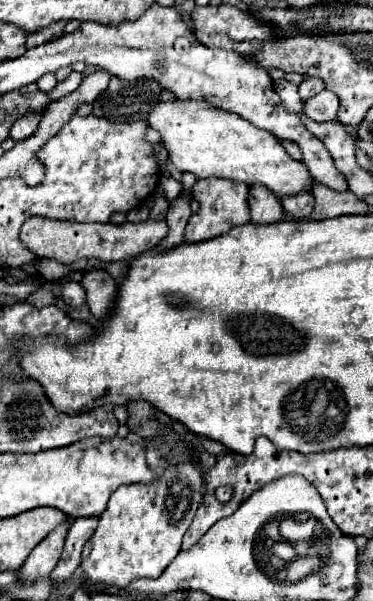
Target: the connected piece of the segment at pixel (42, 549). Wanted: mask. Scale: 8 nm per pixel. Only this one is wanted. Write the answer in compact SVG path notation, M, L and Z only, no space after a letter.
M67 517L65 523L61 523L55 531L51 531L47 539L43 539L31 551L25 565L19 569L19 577L23 581L35 581L37 577L45 577L55 569L55 565L61 559L61 551L63 551L69 527L71 527L71 517Z

